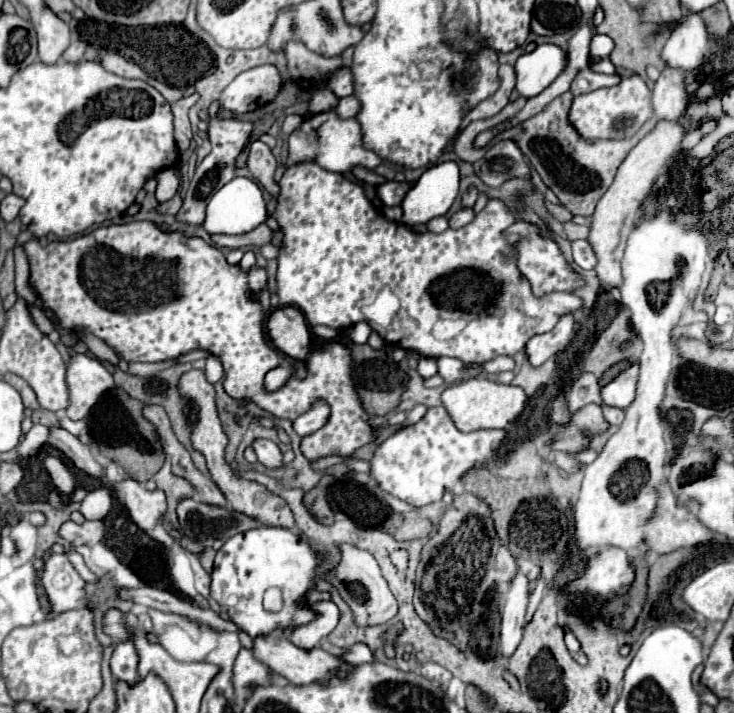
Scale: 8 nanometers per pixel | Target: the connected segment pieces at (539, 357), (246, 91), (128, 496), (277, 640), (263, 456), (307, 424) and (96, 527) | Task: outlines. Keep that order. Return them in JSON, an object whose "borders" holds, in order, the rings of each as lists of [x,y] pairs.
{"borders":[[[[564,315],[552,331],[542,333],[542,335],[534,335],[526,343],[524,353],[528,355],[530,365],[540,367],[550,357],[562,353],[570,345],[572,337],[574,337],[574,317],[572,315]]],[[[260,65],[238,75],[220,95],[220,107],[232,113],[248,113],[274,101],[282,87],[276,65]]],[[[128,479],[120,483],[120,489],[116,491],[116,495],[126,505],[132,521],[140,529],[148,531],[164,523],[162,515],[166,511],[166,495],[160,489],[148,491],[144,489],[144,485]]],[[[272,631],[268,637],[256,637],[254,639],[254,649],[252,649],[254,657],[258,661],[262,661],[264,665],[268,665],[272,671],[276,671],[278,675],[286,677],[290,683],[294,685],[310,685],[314,681],[330,681],[330,673],[334,673],[334,669],[342,669],[342,665],[346,665],[346,669],[350,669],[350,663],[342,661],[336,655],[330,655],[328,651],[316,647],[312,651],[304,651],[300,647],[296,647],[282,631]]],[[[254,439],[252,449],[256,451],[256,457],[266,467],[280,467],[282,465],[282,453],[276,443],[268,439]]],[[[316,401],[310,411],[306,411],[304,415],[300,415],[298,419],[294,419],[294,431],[296,431],[300,437],[302,437],[302,435],[308,435],[308,433],[320,429],[320,427],[328,421],[328,415],[330,415],[328,405],[322,403],[322,401]]],[[[66,521],[60,527],[60,537],[66,539],[72,547],[78,545],[96,545],[104,539],[104,523],[102,521],[84,521],[84,523],[74,523],[74,521]]]]}

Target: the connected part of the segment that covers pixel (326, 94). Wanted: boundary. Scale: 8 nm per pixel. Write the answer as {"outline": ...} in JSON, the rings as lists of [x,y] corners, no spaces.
{"outline":[[[322,89],[310,99],[310,113],[326,113],[332,111],[336,105],[338,105],[338,97],[330,89]]]}

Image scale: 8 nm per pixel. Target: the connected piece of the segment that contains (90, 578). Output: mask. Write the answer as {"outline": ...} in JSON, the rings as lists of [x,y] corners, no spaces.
{"outline":[[[70,549],[70,553],[68,553],[68,559],[72,561],[72,565],[76,567],[76,571],[80,573],[80,577],[86,581],[86,583],[96,583],[98,581],[98,577],[96,575],[90,575],[90,571],[88,571],[88,567],[84,565],[84,561],[82,561],[82,557],[74,551],[74,549]]]}

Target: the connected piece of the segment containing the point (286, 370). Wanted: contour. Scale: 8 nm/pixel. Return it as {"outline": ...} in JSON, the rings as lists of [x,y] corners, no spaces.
{"outline":[[[282,365],[282,367],[276,367],[276,369],[272,369],[268,375],[266,375],[266,389],[268,391],[276,391],[276,389],[280,389],[288,379],[292,377],[292,369],[288,367],[288,365]]]}

